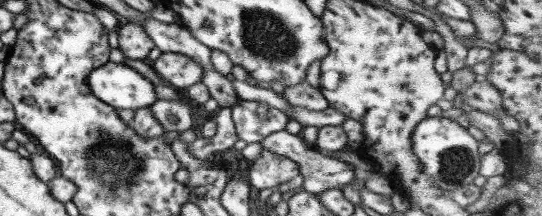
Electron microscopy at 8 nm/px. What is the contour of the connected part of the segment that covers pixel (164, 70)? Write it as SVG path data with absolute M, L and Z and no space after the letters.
M162 53L153 63L153 69L169 86L181 89L199 83L204 73L203 67L179 53Z

